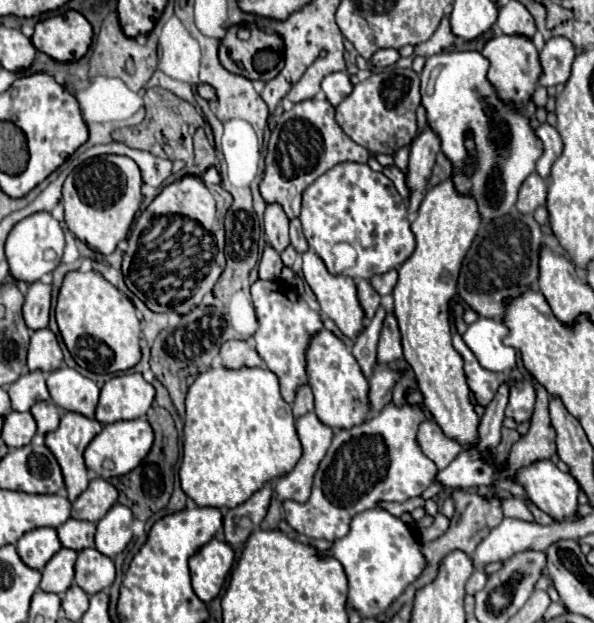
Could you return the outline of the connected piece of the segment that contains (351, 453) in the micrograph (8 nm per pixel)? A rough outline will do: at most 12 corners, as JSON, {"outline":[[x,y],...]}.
{"outline":[[416,406],[334,432],[308,502],[282,504],[308,538],[420,496],[438,472]]}

